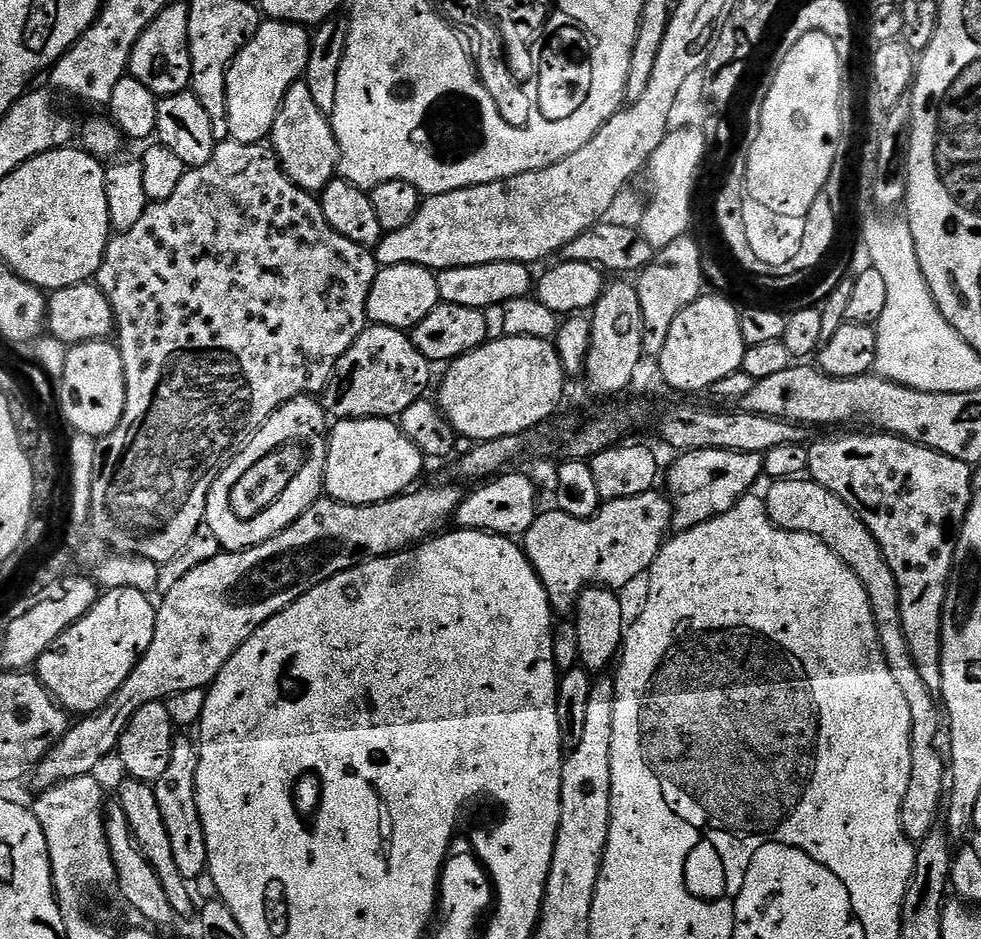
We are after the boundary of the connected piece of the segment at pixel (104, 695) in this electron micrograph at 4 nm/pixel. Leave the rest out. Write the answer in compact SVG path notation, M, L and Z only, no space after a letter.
M116 586L113 592L99 597L96 605L78 622L74 622L47 650L41 654L34 665L35 675L48 687L48 692L55 697L57 704L69 713L87 714L97 712L99 708L126 682L126 678L134 670L140 656L150 646L154 638L156 625L155 603L148 601L144 588Z

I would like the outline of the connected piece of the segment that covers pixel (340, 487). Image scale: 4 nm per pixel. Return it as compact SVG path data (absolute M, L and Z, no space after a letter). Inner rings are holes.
M388 418L341 420L328 437L324 492L343 504L377 504L392 500L417 483L415 480L419 478L424 463L424 453L406 438L399 423Z

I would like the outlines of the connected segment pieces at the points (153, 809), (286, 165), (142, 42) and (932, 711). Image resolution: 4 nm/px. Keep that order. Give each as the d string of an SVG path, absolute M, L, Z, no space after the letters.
M124 778L120 784L118 802L122 806L122 810L126 810L126 818L134 830L134 836L138 838L140 849L147 854L148 861L154 866L154 870L158 870L158 878L162 878L162 886L166 889L166 898L169 899L170 906L174 906L177 917L195 917L198 912L198 904L192 901L192 892L188 889L191 888L189 880L178 870L170 834L166 830L162 810L158 810L155 787L142 780Z
M301 78L290 86L278 110L270 135L270 147L280 160L284 173L307 192L323 192L331 180L337 179L340 166L340 146L332 129L329 113L323 112L310 92L307 79Z
M173 2L169 8L162 10L154 22L138 38L128 63L128 72L138 82L149 88L158 98L173 96L185 91L192 82L192 58L188 49L188 23L190 14L188 4Z
M793 478L790 480L772 480L769 483L768 492L766 491L766 495L764 496L764 505L768 508L768 516L774 523L777 524L782 530L786 530L787 532L805 532L806 534L810 534L811 536L816 536L819 540L823 541L824 544L830 546L832 550L837 552L841 558L843 558L848 565L854 570L856 574L858 574L858 578L863 582L866 586L866 592L868 597L872 602L872 609L874 610L874 618L876 619L876 625L878 626L878 634L880 635L880 645L882 646L882 650L886 654L886 658L888 659L888 665L890 666L892 673L896 678L898 678L898 684L902 686L903 693L906 694L906 700L910 702L910 716L912 718L912 778L910 780L910 790L906 790L906 798L904 799L904 809L902 810L902 830L908 835L909 840L913 842L919 842L924 839L925 836L928 835L929 832L932 831L934 827L934 821L932 821L932 816L936 816L939 814L941 815L942 812L942 801L945 799L946 796L946 756L940 753L940 748L936 743L940 740L940 732L942 736L942 729L945 727L946 724L946 716L945 713L942 711L942 704L941 701L938 699L937 693L931 692L930 689L926 686L926 682L922 680L922 674L919 673L918 666L914 658L912 657L912 650L908 645L906 640L906 630L904 629L903 622L902 622L902 610L900 609L900 590L898 586L898 582L894 576L894 570L890 568L886 558L874 534L870 532L868 527L866 526L866 522L862 522L862 518L858 513L846 503L845 500L840 498L838 494L834 494L830 490L826 488L826 486L822 486L817 480L811 478Z

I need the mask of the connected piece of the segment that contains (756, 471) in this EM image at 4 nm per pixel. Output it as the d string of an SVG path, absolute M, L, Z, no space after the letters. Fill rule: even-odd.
M694 450L693 452L685 452L683 454L677 455L675 457L676 465L673 466L672 469L667 469L666 472L666 480L668 476L668 488L667 491L669 493L676 492L676 496L671 499L672 501L672 527L673 529L679 530L680 532L688 532L694 526L698 526L702 522L706 522L707 520L713 520L715 516L721 516L722 514L726 514L726 510L730 510L737 504L743 496L749 495L753 491L752 488L756 484L756 479L761 479L764 476L764 457L761 453L758 452L735 452L734 450Z

